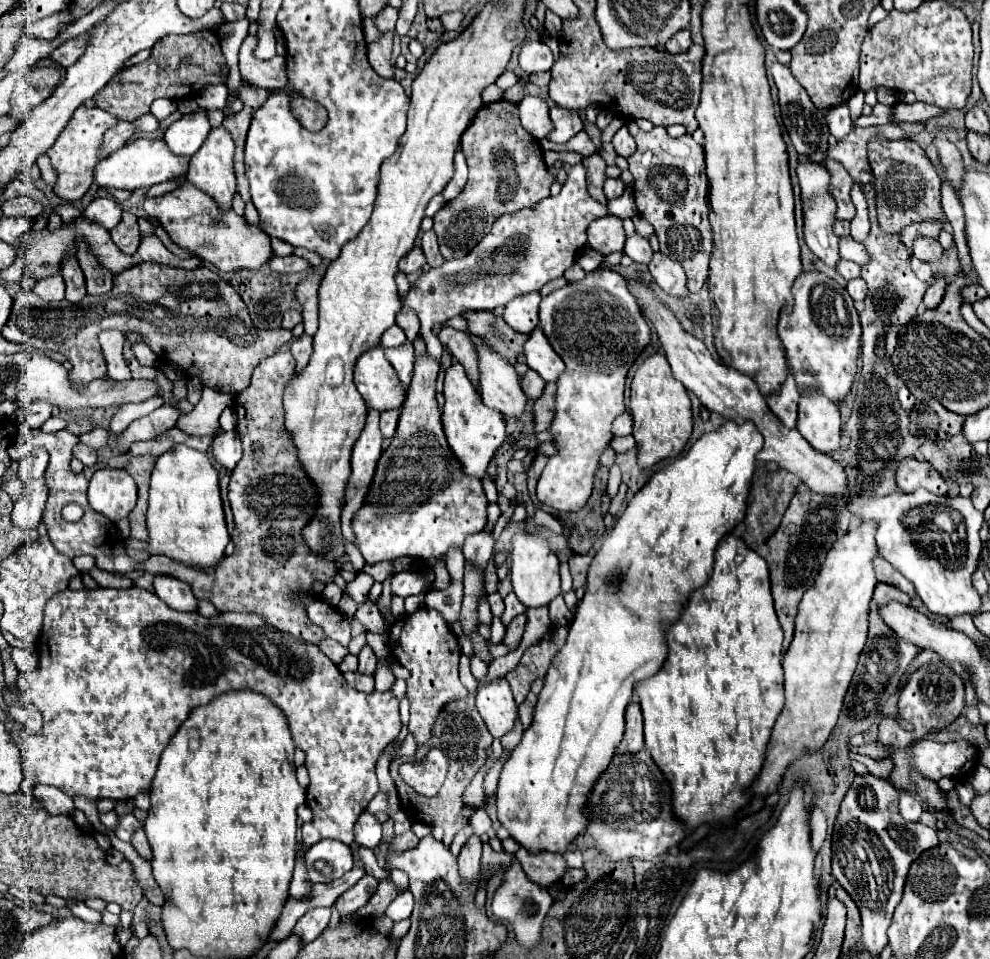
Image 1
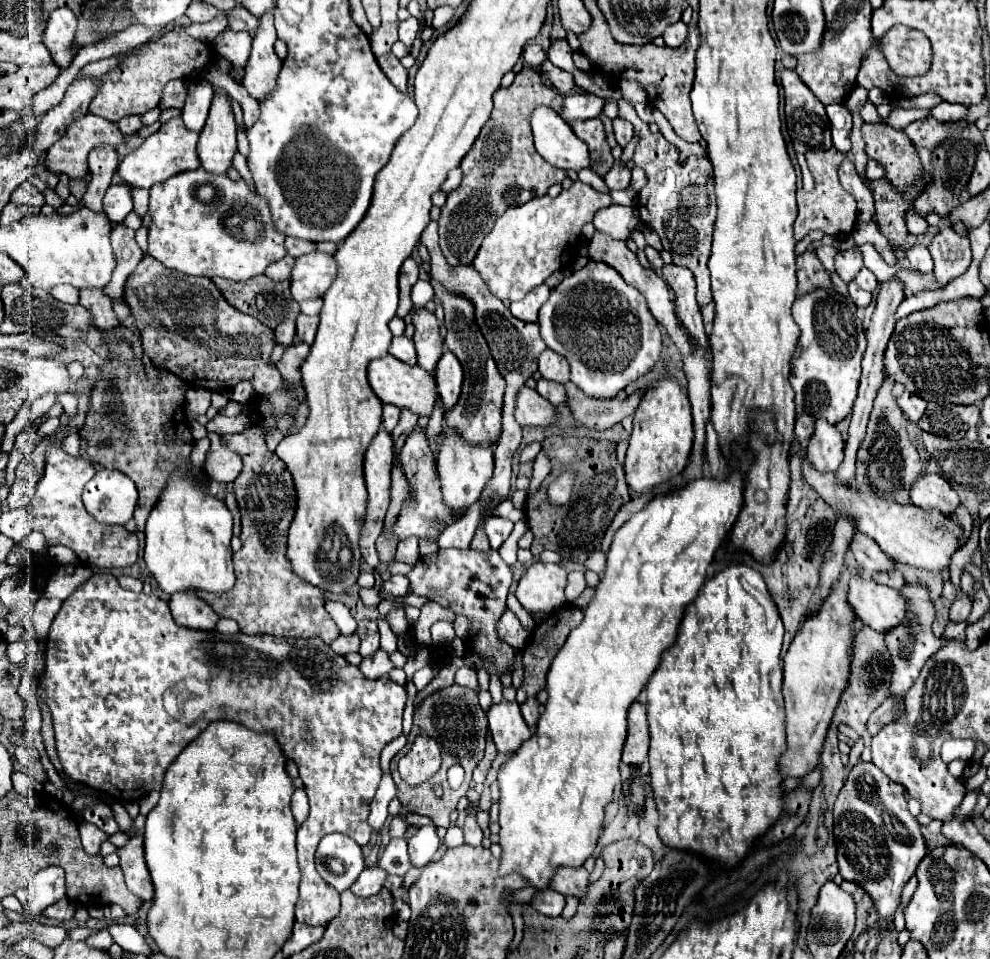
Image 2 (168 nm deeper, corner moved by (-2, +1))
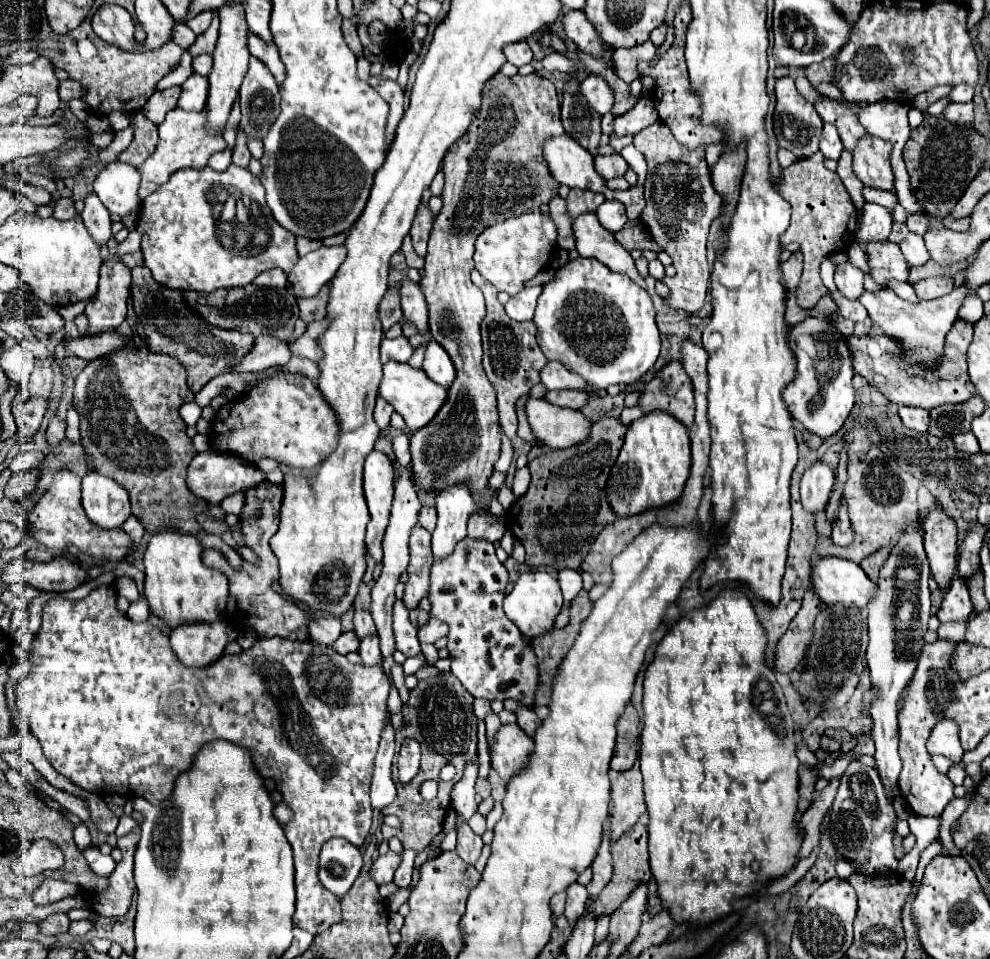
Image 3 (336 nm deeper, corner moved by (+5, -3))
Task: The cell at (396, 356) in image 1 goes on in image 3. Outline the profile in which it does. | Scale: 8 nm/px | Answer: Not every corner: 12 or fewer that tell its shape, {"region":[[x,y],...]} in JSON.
{"region":[[382,339],[380,361],[406,363],[412,357],[408,339]]}

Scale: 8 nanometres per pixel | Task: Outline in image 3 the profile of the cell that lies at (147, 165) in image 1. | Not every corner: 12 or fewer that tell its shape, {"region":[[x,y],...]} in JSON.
{"region":[[172,109],[156,151],[138,169],[146,199],[172,173],[200,169],[226,141],[208,109]]}

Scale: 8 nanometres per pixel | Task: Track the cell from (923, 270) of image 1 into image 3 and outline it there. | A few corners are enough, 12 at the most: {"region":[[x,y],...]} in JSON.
{"region":[[908,233],[900,243],[908,265],[924,265],[930,255],[924,239]]}

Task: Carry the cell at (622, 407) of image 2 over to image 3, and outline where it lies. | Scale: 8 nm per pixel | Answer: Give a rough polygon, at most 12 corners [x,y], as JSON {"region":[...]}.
{"region":[[680,359],[644,387],[644,413],[668,411],[686,429],[694,421],[694,389]]}

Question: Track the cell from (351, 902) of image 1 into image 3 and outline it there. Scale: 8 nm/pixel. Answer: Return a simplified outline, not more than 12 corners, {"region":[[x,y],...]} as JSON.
{"region":[[402,853],[380,855],[370,875],[378,885],[390,883],[402,863]]}

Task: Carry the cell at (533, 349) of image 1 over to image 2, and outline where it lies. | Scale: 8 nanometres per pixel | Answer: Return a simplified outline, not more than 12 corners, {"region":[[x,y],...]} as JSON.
{"region":[[545,349],[539,373],[545,379],[567,383],[569,363],[563,355]]}

